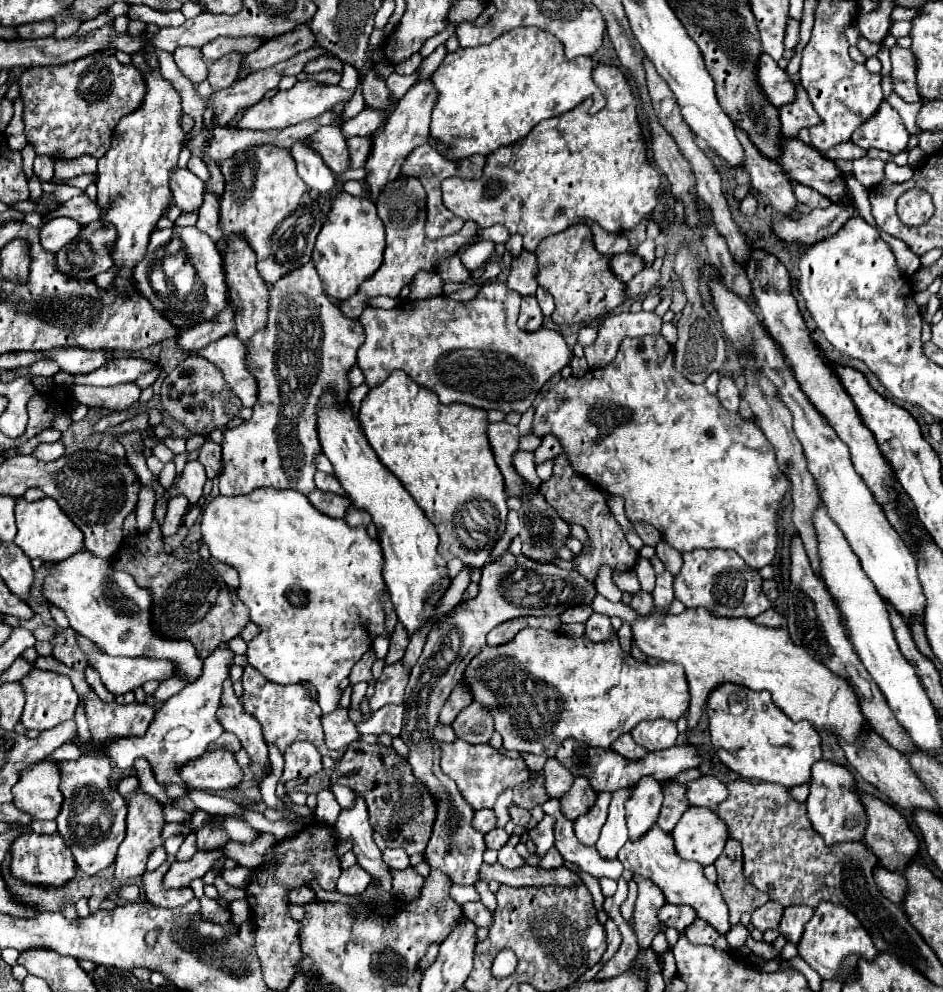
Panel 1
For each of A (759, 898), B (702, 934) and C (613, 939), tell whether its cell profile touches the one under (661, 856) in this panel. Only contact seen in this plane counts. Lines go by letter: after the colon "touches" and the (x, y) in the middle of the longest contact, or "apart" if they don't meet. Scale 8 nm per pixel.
A: touches (725, 902)
B: touches (710, 925)
C: apart

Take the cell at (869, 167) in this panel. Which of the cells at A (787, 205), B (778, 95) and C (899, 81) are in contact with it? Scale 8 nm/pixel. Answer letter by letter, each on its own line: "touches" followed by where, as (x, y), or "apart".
A: apart
B: apart
C: apart

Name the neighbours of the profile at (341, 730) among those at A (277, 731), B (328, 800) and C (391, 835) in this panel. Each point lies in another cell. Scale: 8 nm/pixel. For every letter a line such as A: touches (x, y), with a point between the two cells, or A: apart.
A: touches (323, 728)
B: apart
C: touches (350, 743)

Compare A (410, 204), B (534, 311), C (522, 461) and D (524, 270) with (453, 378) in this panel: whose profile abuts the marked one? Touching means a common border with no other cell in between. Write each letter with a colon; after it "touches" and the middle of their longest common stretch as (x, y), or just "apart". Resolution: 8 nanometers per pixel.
A: touches (362, 311)
B: touches (517, 319)
C: apart
D: touches (513, 289)

